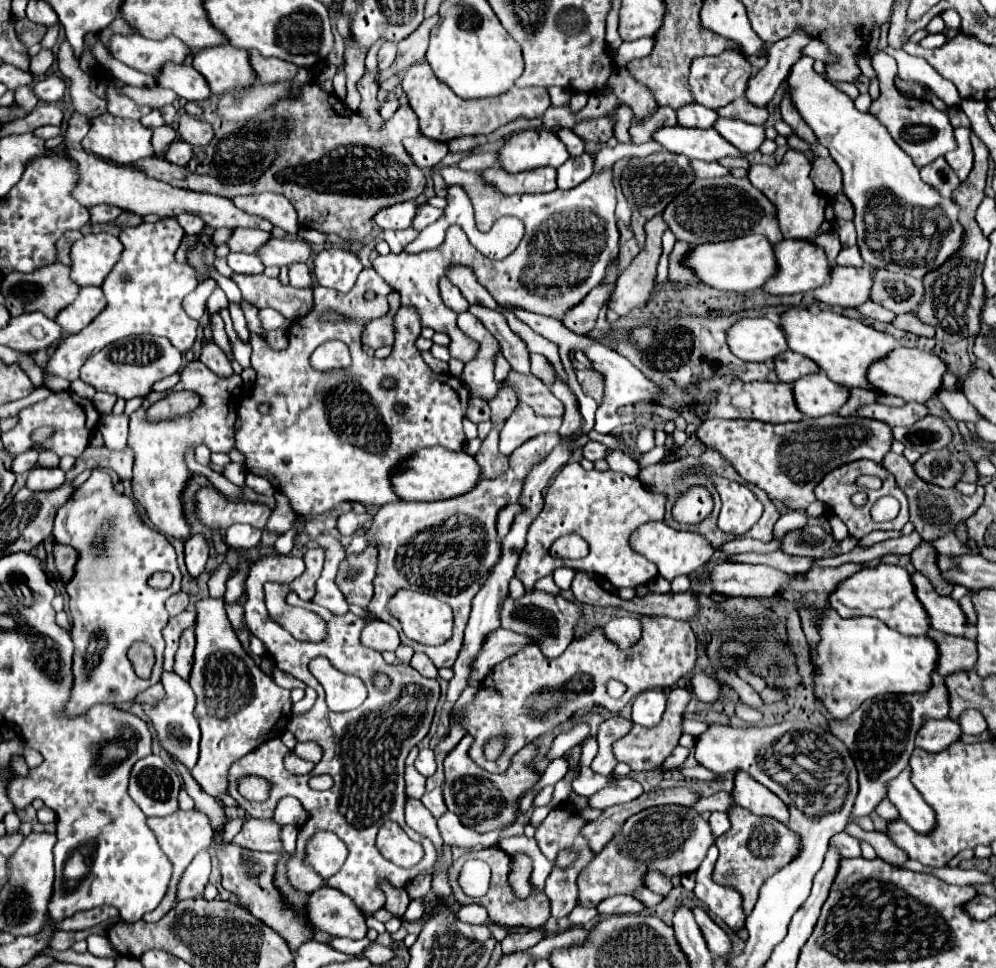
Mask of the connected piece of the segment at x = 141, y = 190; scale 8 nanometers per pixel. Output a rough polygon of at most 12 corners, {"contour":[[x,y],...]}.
{"contour":[[69,147],[81,163],[73,197],[135,215],[201,217],[213,229],[253,227],[231,199],[181,191]]}

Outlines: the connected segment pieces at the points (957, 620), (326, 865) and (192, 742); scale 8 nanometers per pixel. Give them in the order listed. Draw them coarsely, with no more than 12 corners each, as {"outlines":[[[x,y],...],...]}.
{"outlines":[[[913,575],[933,629],[965,635],[967,617],[953,597],[937,595],[929,579]],[[321,831],[307,847],[307,863],[321,877],[347,859],[337,835]],[[163,671],[167,697],[145,705],[161,747],[185,767],[199,757],[195,695]]]}

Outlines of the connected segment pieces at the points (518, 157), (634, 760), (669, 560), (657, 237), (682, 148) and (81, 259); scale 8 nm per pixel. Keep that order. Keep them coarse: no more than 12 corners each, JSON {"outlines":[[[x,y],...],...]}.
{"outlines":[[[527,129],[499,149],[509,173],[569,159],[555,131]],[[673,687],[655,727],[633,725],[613,743],[637,773],[657,769],[679,745],[693,693]],[[647,523],[633,549],[667,581],[695,573],[715,549],[701,533]],[[647,219],[645,247],[619,275],[609,309],[631,315],[647,305],[667,223]],[[665,127],[653,135],[677,155],[701,161],[743,157],[715,129]],[[111,233],[73,243],[77,285],[101,285],[123,253]]]}

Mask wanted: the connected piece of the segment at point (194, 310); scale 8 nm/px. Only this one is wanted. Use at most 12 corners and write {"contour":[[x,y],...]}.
{"contour":[[207,279],[185,297],[185,311],[201,319],[217,283]]}

